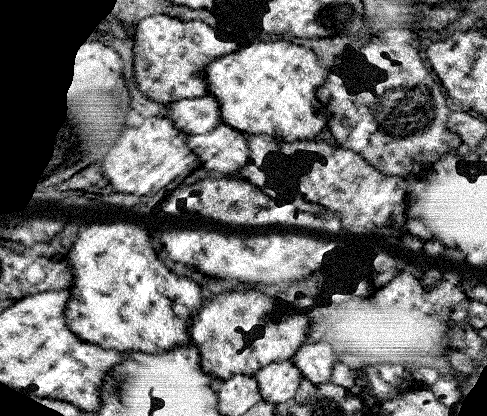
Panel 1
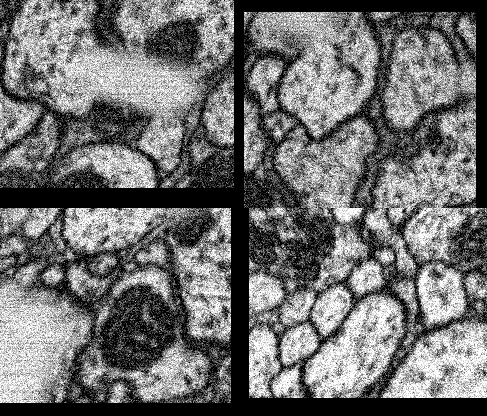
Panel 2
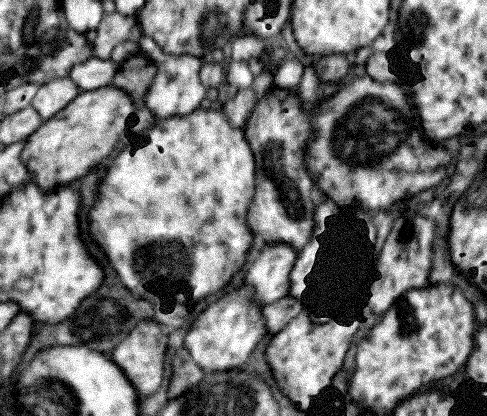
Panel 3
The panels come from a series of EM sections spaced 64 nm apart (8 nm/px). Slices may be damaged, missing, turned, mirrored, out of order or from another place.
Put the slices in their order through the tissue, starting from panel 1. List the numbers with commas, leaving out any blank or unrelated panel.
1, 3, 2

